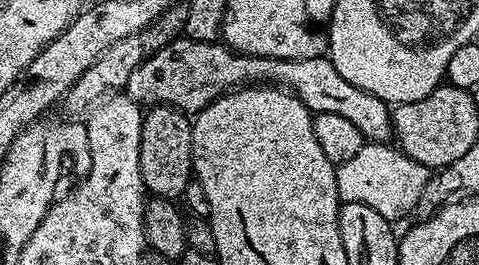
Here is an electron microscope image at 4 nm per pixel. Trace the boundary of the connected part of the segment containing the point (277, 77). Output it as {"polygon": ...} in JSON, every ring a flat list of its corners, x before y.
{"polygon":[[186,36,174,38,157,52,153,52,129,76,125,93,144,107,173,106,188,116,205,109,210,102,240,88,273,86,290,90,303,101,312,115,333,112,357,127,364,139,387,142,392,137,391,110,388,103,377,96,349,84,333,68,330,57,317,58,266,58,241,54,219,42,198,42]]}

